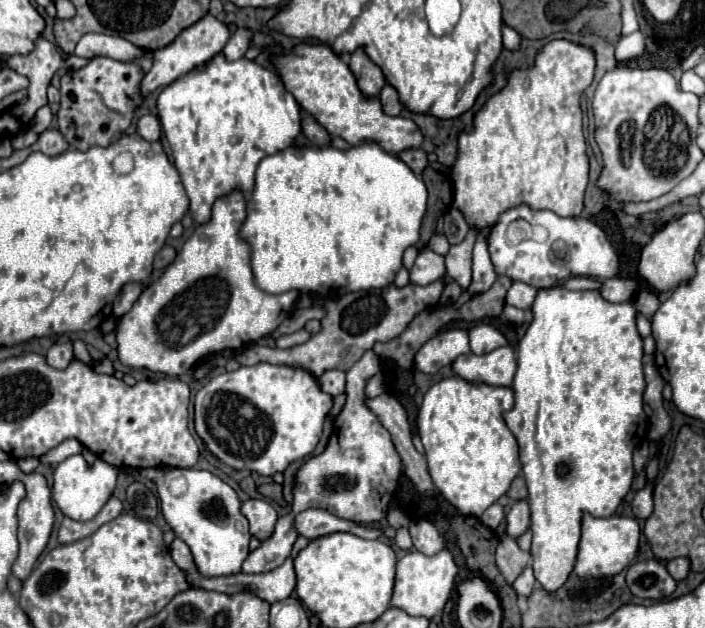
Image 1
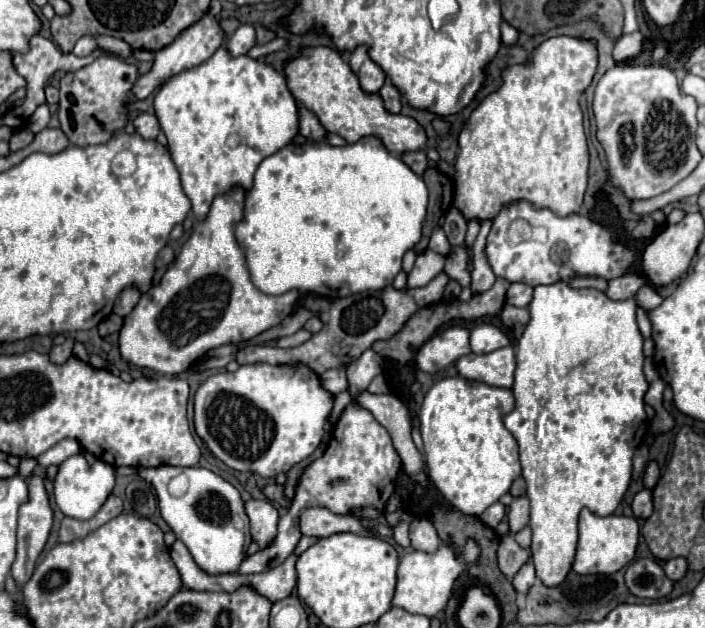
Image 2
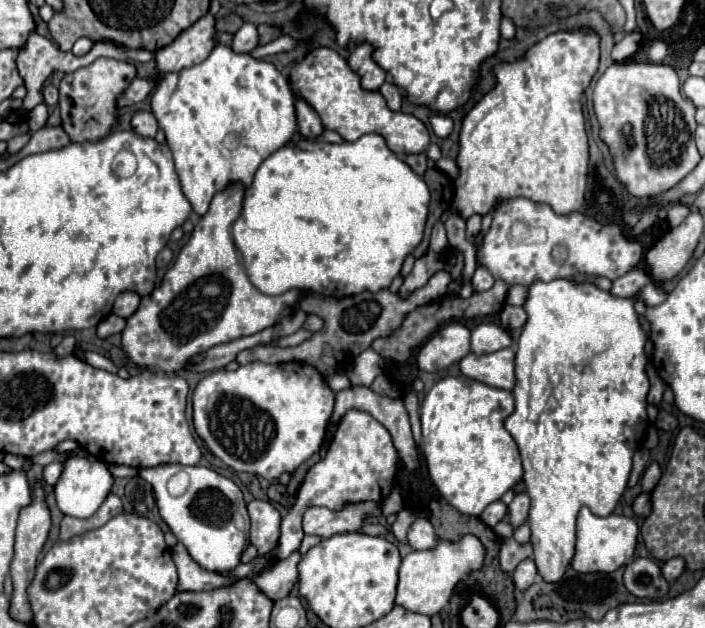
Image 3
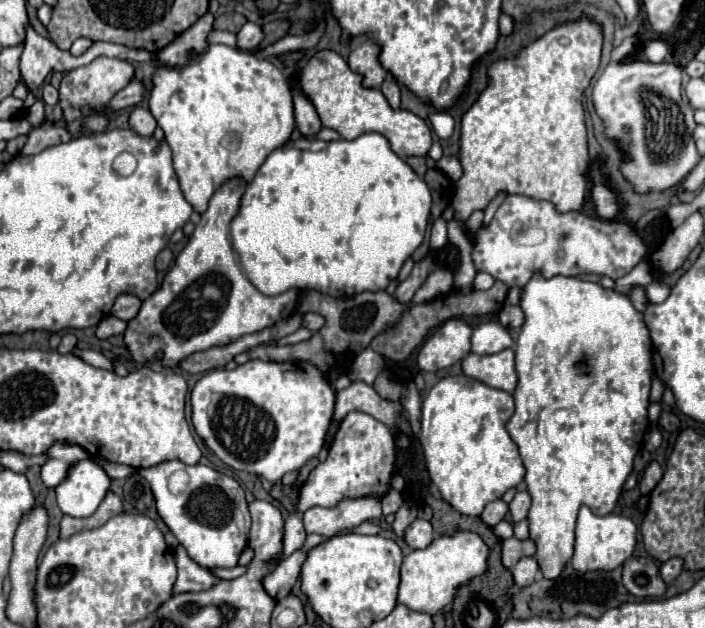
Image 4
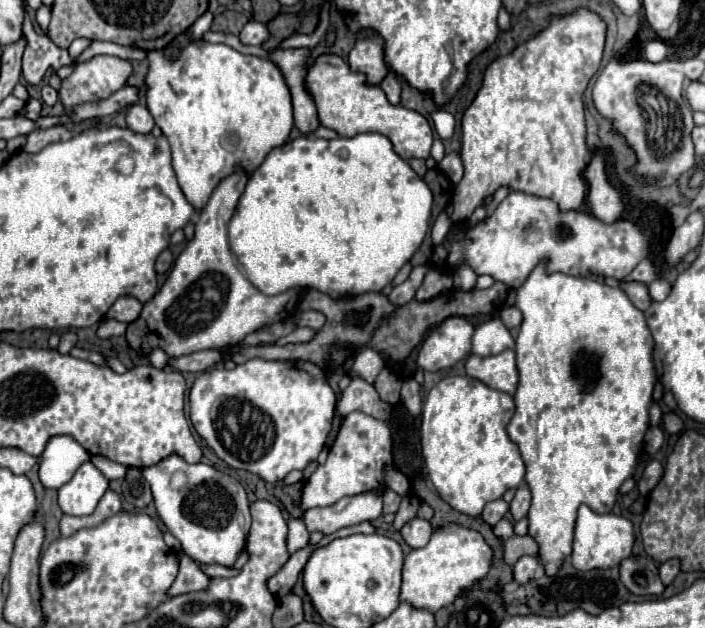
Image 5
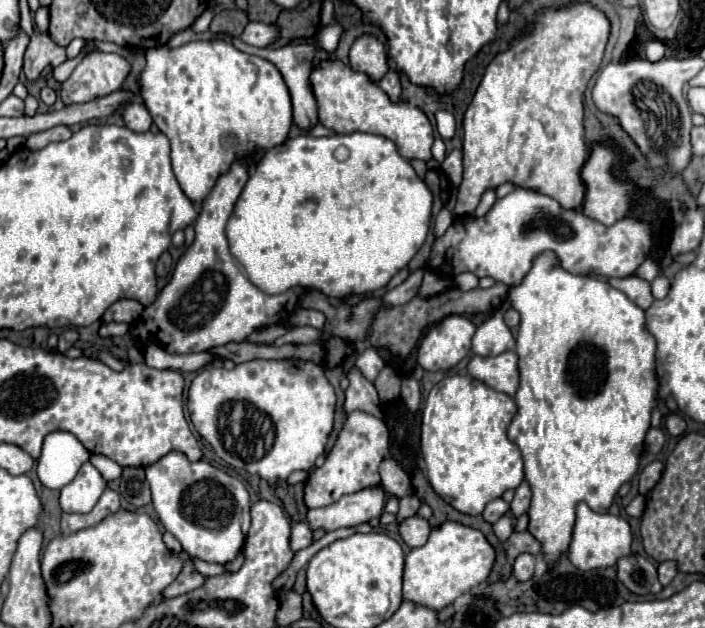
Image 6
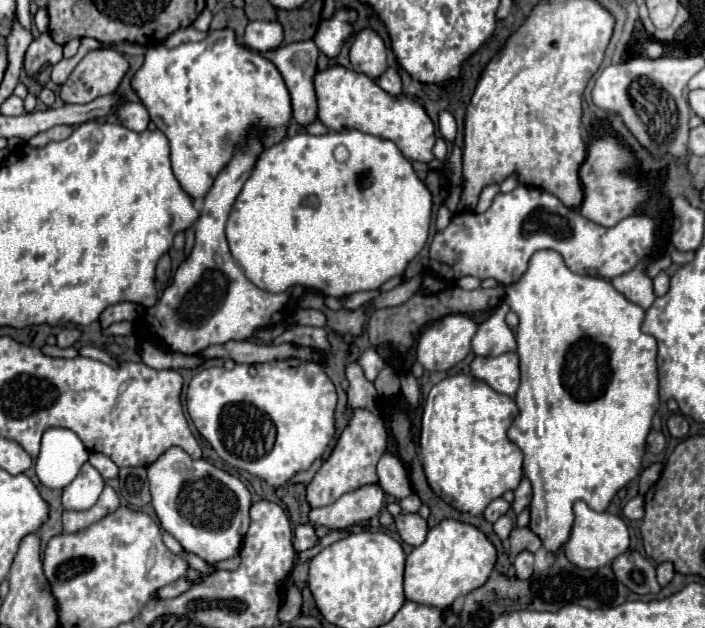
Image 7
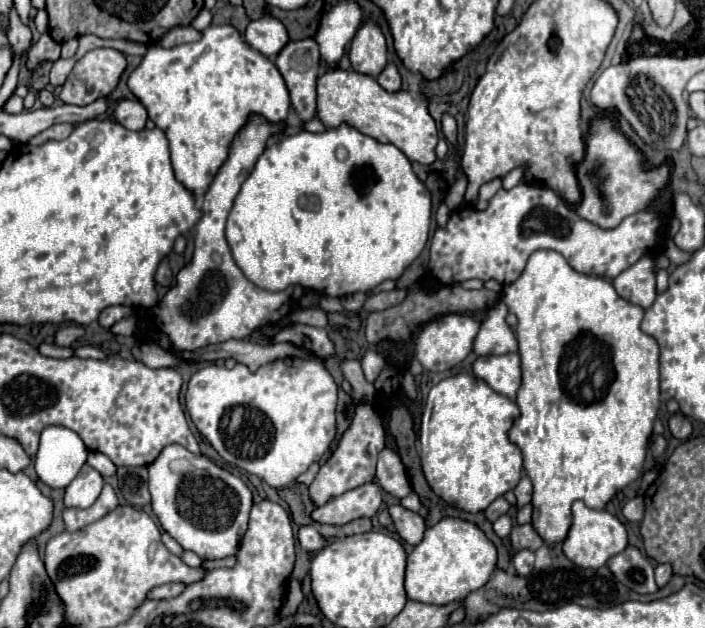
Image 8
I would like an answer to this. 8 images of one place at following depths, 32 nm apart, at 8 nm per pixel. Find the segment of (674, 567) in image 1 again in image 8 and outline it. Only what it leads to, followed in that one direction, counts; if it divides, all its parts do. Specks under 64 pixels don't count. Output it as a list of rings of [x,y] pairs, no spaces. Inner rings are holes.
[[[658,564],[656,566],[656,584],[662,588],[672,576],[672,566],[670,564]]]

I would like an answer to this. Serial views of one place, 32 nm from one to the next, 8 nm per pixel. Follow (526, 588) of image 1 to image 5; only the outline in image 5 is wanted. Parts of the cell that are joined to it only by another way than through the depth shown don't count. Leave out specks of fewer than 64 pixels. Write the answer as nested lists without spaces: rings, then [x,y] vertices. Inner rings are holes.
[[[520,556],[518,562],[512,566],[514,570],[514,580],[518,580],[518,584],[526,584],[534,578],[534,570],[538,566],[538,560],[534,556]]]

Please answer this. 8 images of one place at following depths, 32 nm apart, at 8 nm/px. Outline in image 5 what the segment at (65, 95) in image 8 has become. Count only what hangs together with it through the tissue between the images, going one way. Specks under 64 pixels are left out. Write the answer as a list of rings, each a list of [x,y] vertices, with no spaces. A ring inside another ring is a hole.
[[[94,56],[88,62],[80,62],[74,72],[62,80],[60,100],[64,110],[70,112],[78,104],[108,98],[126,84],[130,74],[130,62],[118,56]]]

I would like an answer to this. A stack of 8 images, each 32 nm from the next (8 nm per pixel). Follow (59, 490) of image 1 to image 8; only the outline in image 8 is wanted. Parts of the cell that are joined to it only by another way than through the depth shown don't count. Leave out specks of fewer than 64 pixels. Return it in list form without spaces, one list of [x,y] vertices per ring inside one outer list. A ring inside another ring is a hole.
[[[84,464],[82,470],[78,472],[78,476],[66,488],[66,496],[64,496],[66,508],[92,506],[96,502],[96,498],[100,496],[102,486],[104,486],[104,480],[102,480],[100,472],[96,472],[88,464]]]

